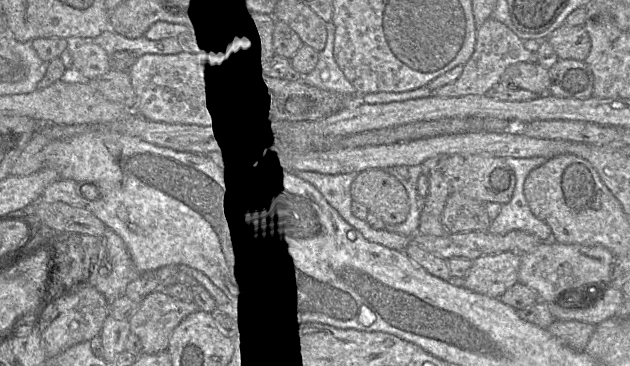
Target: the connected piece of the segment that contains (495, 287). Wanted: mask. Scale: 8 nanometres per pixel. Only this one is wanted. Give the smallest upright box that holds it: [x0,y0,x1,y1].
[464,252,520,298]

